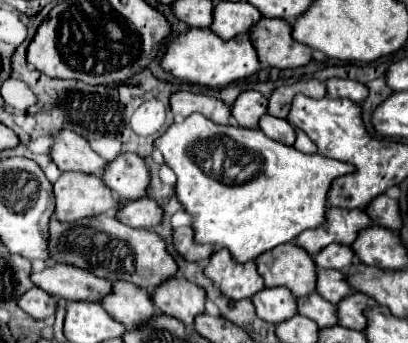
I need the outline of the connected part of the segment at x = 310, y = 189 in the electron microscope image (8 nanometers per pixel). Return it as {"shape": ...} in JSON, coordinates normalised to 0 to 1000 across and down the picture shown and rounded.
{"shape":[[[493,329],[429,353],[385,411],[380,434],[395,440],[400,469],[434,504],[434,580],[458,621],[478,627],[478,703],[517,708],[566,732],[571,755],[605,767],[679,714],[718,703],[748,668],[777,668],[797,650],[801,563],[811,534],[870,487],[787,452],[748,452],[723,429],[664,411],[640,376],[600,376],[586,364],[532,364]]]}

